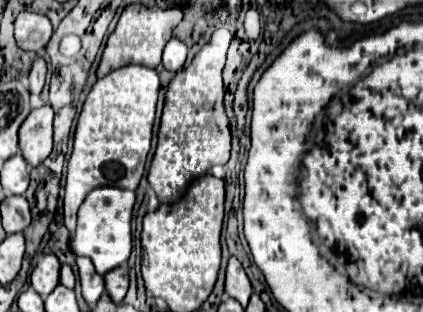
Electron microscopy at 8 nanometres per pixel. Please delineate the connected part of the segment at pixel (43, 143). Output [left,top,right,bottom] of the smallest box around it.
[20,106,52,168]

